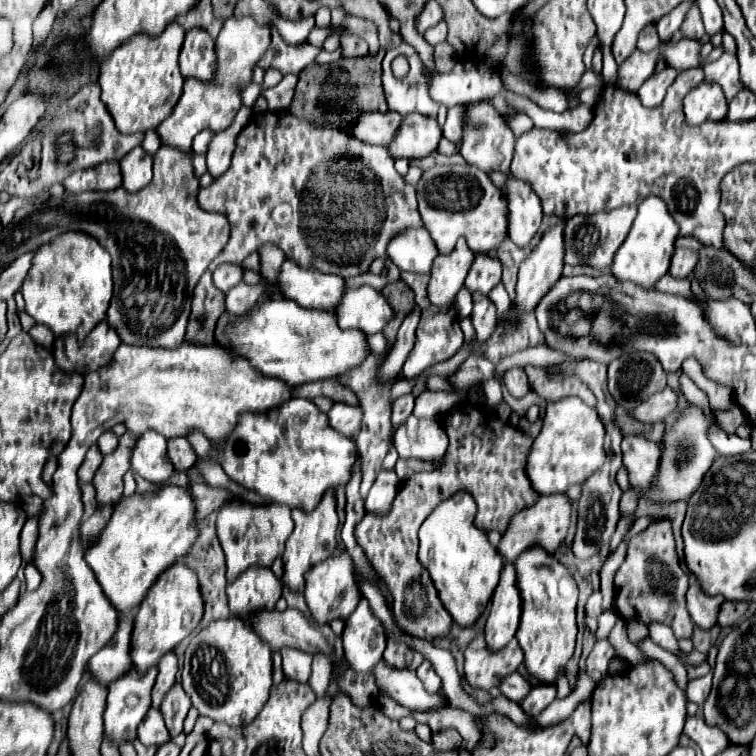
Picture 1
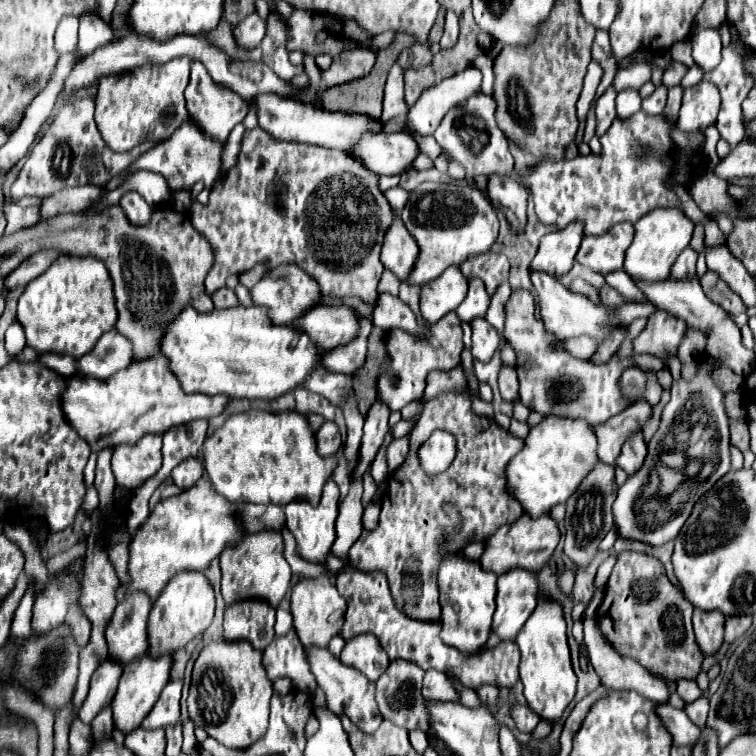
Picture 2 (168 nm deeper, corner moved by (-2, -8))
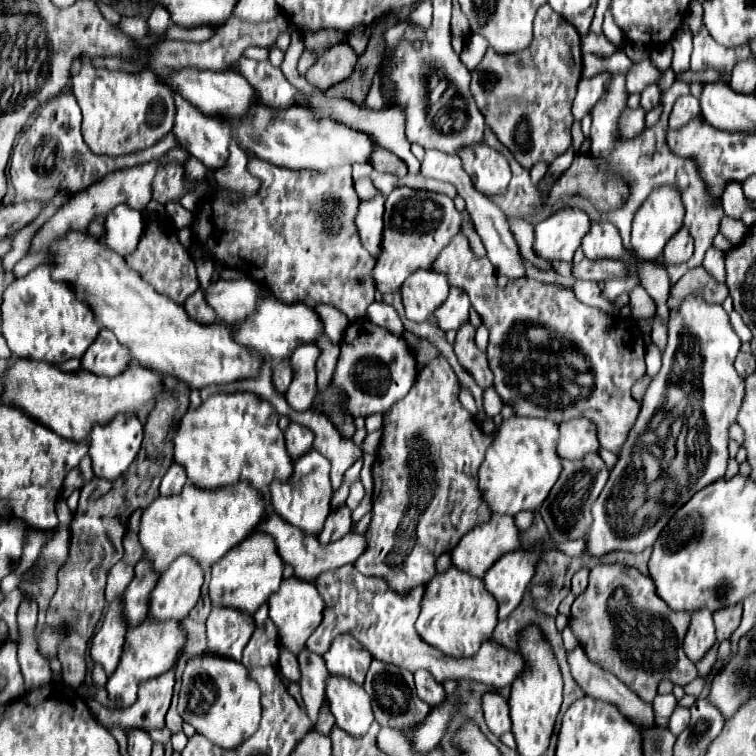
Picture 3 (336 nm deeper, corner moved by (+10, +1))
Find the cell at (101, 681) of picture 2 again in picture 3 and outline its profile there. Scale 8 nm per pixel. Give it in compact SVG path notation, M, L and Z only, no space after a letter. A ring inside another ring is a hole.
M114 601L108 605L108 611L104 615L102 627L94 633L90 643L90 655L96 665L102 665L106 675L110 677L118 665L122 643L124 643L126 623L120 617L120 601Z

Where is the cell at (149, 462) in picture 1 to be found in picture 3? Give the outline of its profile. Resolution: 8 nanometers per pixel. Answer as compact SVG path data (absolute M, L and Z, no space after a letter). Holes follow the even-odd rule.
M134 413L116 415L116 419L112 419L112 423L108 425L96 425L90 435L90 451L88 451L92 457L92 469L96 477L116 479L116 475L122 475L136 459L142 439L144 439L144 427Z

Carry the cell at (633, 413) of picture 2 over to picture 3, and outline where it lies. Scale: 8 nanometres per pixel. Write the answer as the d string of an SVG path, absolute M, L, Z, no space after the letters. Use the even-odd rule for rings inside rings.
M584 417L570 419L560 425L558 455L562 459L582 459L590 451L598 451L600 441L596 439L596 427Z

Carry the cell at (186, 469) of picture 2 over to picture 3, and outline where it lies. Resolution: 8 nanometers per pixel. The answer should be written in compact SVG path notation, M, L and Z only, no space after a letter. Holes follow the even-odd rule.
M172 463L168 473L164 475L162 479L162 485L160 485L160 495L178 495L184 487L184 483L188 481L188 475L184 471L184 467L180 467L178 463Z

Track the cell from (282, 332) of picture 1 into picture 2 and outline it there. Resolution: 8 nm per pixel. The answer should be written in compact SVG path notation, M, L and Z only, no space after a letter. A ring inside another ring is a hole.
M184 306L184 310L164 328L160 338L160 352L168 360L168 368L178 378L184 392L200 392L208 396L224 394L228 398L250 398L250 400L274 400L308 376L312 368L318 366L320 354L318 348L308 340L308 336L296 332L292 326L276 328L268 320L264 308L244 308L236 306L230 310L212 310L212 312L196 312L192 306Z

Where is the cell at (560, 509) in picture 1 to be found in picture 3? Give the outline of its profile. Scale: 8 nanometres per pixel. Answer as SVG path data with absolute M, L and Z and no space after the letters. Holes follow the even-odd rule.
M492 515L492 519L488 523L482 523L478 527L474 527L472 531L468 531L468 535L464 535L464 539L460 539L460 543L452 549L452 565L482 579L484 573L492 567L492 563L496 559L500 559L500 555L516 551L520 547L522 547L522 531L516 527L514 517Z

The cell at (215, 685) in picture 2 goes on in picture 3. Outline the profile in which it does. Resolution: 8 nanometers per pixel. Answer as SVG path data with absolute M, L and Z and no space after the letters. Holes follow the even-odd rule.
M212 653L194 655L188 659L182 673L178 713L212 743L224 749L234 749L258 729L262 713L260 687L254 679L250 679L248 669L242 663L232 663L232 659L216 659Z

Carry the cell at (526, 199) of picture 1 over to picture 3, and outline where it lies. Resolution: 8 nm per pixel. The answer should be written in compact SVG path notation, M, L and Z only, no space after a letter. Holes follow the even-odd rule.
M488 145L464 147L460 153L462 167L470 175L474 187L482 195L502 195L510 183L510 167L504 155L490 149Z

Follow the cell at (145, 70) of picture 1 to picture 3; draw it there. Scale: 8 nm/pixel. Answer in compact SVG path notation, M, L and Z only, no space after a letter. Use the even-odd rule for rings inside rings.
M82 63L80 71L74 71L72 75L72 93L82 109L82 135L88 147L98 155L122 155L130 151L138 151L142 147L150 147L158 139L162 139L166 133L172 131L174 125L174 93L156 79L156 73L152 71L140 71L140 73L126 73L126 71L110 71L106 77L98 75L98 71L90 63Z

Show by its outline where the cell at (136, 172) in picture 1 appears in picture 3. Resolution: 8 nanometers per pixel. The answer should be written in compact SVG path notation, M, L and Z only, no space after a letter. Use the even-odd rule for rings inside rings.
M122 203L120 207L114 207L112 213L108 213L106 229L108 229L106 231L108 247L124 257L136 249L136 243L144 229L142 211L124 207Z

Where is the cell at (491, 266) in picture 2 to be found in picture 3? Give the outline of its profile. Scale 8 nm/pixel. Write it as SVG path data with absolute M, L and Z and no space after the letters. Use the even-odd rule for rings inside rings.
M462 233L456 235L448 247L444 247L444 251L436 257L432 267L436 271L446 273L452 287L460 287L470 295L472 307L480 313L482 323L488 327L490 331L488 361L490 369L494 371L494 387L498 395L504 399L504 403L512 405L516 415L544 417L554 423L568 421L568 409L574 409L574 413L590 417L596 423L602 449L618 455L640 411L640 405L632 399L632 385L646 375L646 363L644 363L646 343L642 339L642 331L638 329L636 321L630 317L610 319L602 311L588 311L596 307L580 303L572 289L540 283L528 277L510 281L506 287L500 289L496 285L496 271L488 261L488 257L476 257L474 251L468 247L468 239ZM538 321L558 321L558 327L554 325L546 327Z

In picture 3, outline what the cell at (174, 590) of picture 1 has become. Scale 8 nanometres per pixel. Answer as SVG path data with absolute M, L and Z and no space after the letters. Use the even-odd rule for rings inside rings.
M178 557L156 581L148 601L148 615L188 615L200 599L202 581L200 565L192 557Z

